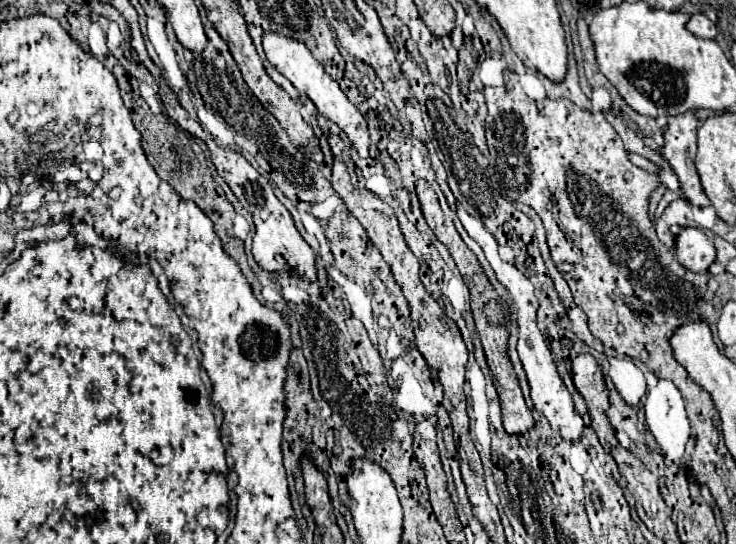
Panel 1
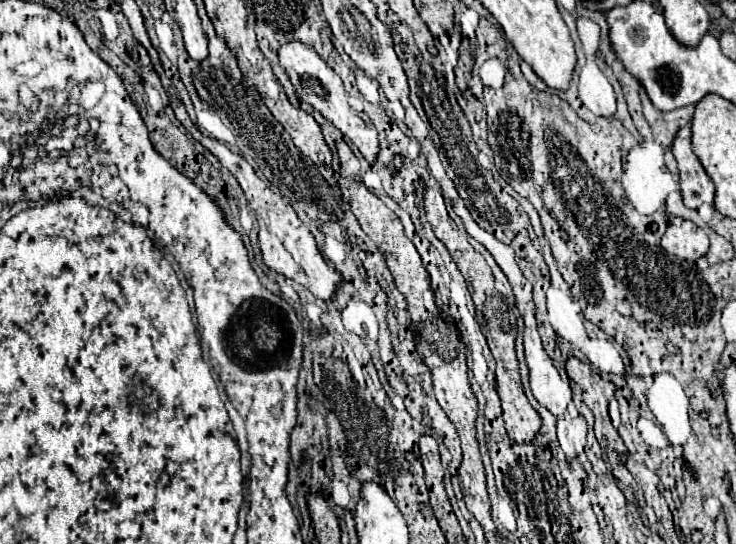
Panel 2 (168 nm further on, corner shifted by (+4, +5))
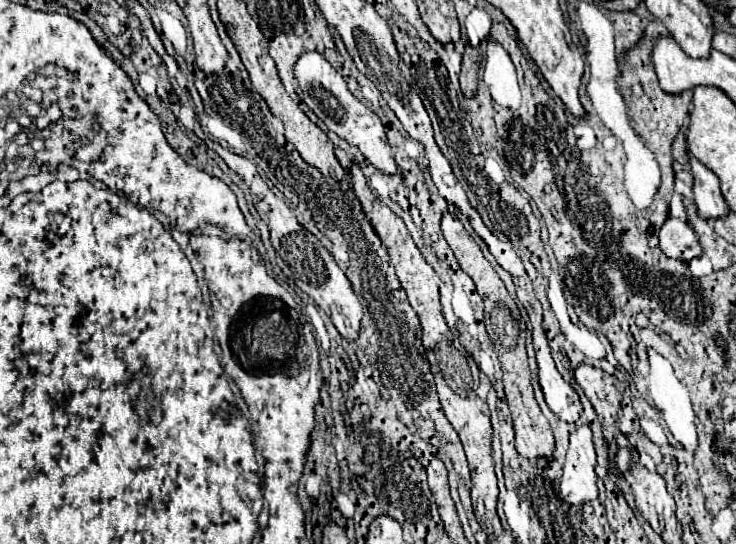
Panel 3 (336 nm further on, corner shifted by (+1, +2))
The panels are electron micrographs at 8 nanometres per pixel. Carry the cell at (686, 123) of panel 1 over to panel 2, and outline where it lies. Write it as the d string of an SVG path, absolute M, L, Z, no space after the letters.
M682 127L672 145L672 153L680 169L680 187L684 205L698 209L702 203L714 205L714 183L706 175L700 159L690 147L690 127Z

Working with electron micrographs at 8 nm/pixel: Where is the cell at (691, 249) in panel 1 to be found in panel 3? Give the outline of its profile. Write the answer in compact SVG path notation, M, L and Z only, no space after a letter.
M667 218L659 232L659 246L669 258L679 258L683 262L689 262L703 254L693 228L679 218Z

